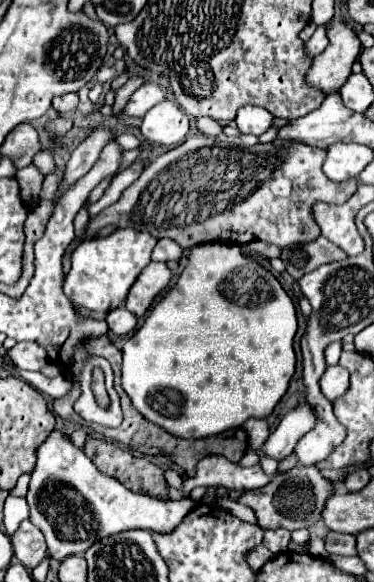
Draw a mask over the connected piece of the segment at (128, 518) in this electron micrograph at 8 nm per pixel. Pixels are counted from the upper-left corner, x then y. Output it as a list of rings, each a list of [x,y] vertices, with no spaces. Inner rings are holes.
[[[52,432],[46,444],[42,444],[42,450],[38,450],[38,462],[32,472],[26,500],[30,506],[30,522],[46,536],[48,554],[56,560],[82,554],[96,540],[130,528],[172,532],[196,506],[190,498],[164,502],[126,490],[116,478],[102,474],[84,452],[60,432]]]

